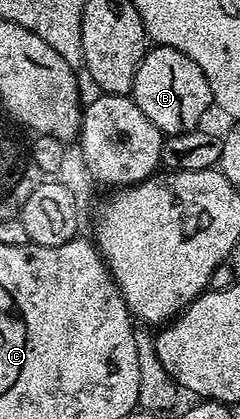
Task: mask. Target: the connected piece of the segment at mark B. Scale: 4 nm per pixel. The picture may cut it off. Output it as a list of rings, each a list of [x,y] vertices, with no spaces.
[[[157,44],[149,47],[144,53],[142,62],[134,74],[134,86],[130,93],[132,101],[154,122],[154,126],[164,136],[173,136],[183,132],[194,132],[207,114],[208,108],[213,107],[210,82],[194,62],[194,58],[186,58],[182,50],[174,50],[170,46]]]

